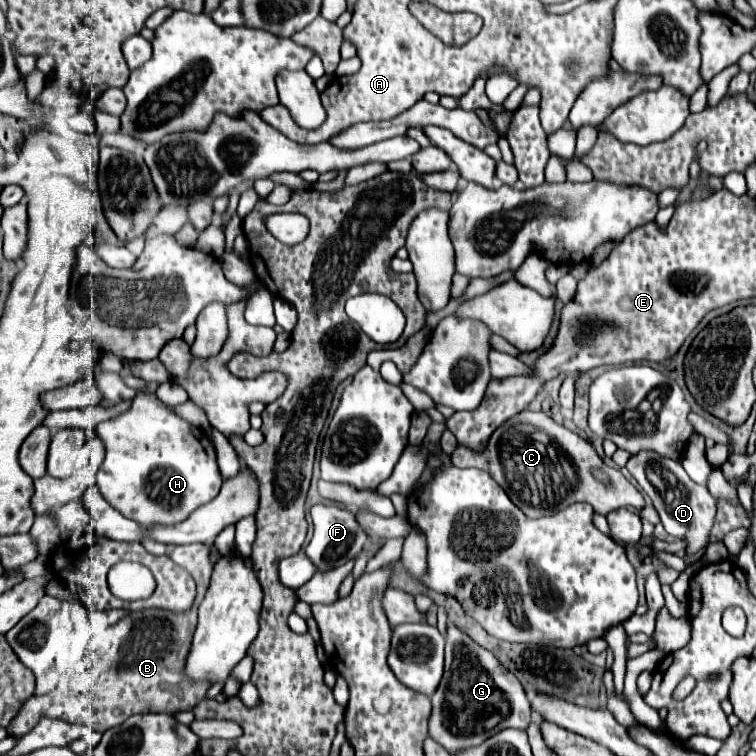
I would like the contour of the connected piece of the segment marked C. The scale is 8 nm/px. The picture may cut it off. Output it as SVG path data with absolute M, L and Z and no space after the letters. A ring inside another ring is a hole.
M522 411L508 421L504 421L488 441L486 451L476 453L462 445L452 453L452 463L460 469L476 467L492 475L492 479L506 491L514 505L518 505L528 517L544 517L544 509L556 511L572 503L590 503L596 513L608 515L618 507L636 507L642 509L642 493L628 483L628 479L614 467L608 467L590 441L572 433L570 429L558 425L546 413ZM594 469L600 469L608 475L608 485L592 475Z

